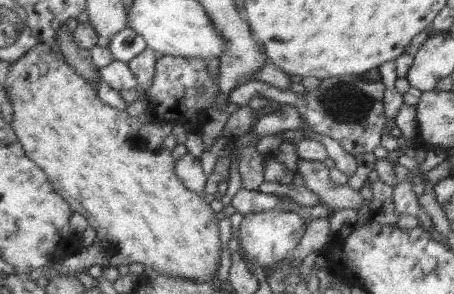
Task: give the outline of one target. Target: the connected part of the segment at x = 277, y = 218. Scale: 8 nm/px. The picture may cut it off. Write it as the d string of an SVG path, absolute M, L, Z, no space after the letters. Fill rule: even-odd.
M272 209L246 214L241 221L238 247L243 249L242 258L248 263L248 269L254 273L252 266L260 265L265 274L296 248L308 226L308 221L293 211Z

